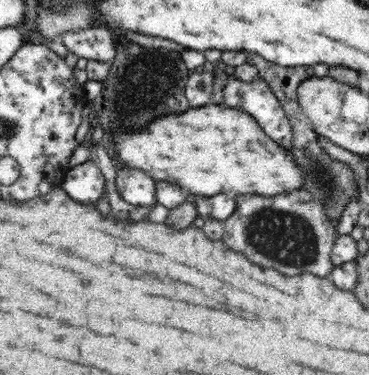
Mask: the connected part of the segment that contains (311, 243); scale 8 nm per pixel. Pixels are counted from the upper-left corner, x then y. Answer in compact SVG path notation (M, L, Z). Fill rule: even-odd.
M306 189L290 191L288 195L262 197L248 194L235 197L234 213L223 221L223 242L244 253L250 261L262 267L274 267L284 275L311 273L326 278L335 265L330 257L336 241L334 220L326 214L326 208Z

